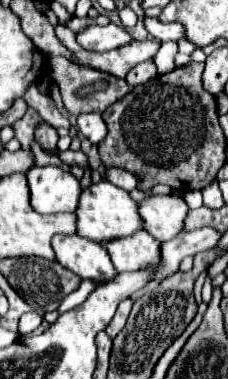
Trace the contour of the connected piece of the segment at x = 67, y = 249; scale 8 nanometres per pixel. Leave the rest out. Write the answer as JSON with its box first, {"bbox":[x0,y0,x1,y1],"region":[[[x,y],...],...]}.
{"bbox":[52,234,116,284],"region":[[[60,234],[52,238],[52,248],[56,254],[56,262],[76,272],[80,278],[100,280],[100,284],[104,284],[104,280],[110,280],[116,274],[104,248],[88,238],[82,238],[78,234]]]}

